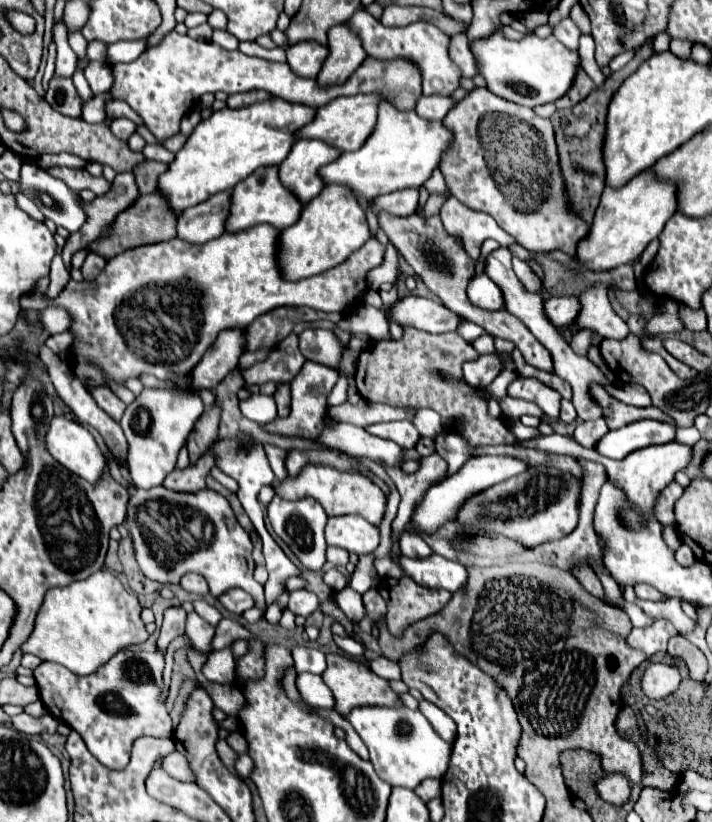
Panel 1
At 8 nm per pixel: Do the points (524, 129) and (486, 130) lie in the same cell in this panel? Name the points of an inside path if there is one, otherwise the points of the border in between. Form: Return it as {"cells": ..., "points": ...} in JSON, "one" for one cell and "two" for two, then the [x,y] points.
{"cells":"one","points":[[522,128]]}

